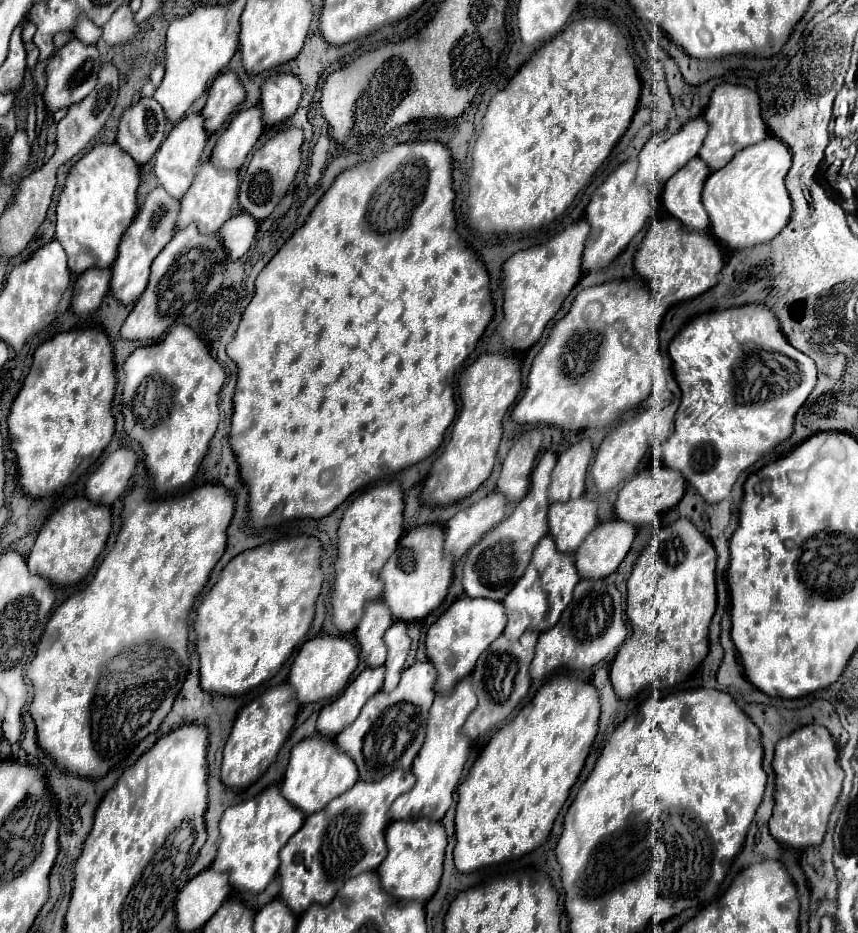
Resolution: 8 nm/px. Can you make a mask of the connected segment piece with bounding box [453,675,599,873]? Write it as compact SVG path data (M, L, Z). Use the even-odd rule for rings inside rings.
M555 675L553 679L549 679L539 691L537 695L533 697L531 703L527 703L519 715L507 723L505 727L501 727L487 743L487 747L483 749L483 753L479 755L479 759L475 761L475 765L471 767L469 775L465 777L465 781L459 785L459 803L457 803L457 815L455 815L455 831L457 831L457 845L455 845L455 867L461 871L461 873L471 873L479 867L485 867L485 865L493 865L493 863L501 863L509 857L521 857L525 853L531 853L533 849L537 849L549 835L551 827L553 827L553 821L557 817L557 813L561 811L563 803L567 801L567 795L569 795L569 789L575 785L577 777L579 777L579 771L583 769L585 765L585 759L589 755L589 749L591 749L591 743L597 735L597 721L599 721L599 699L597 699L597 689L589 683L589 681L583 681L583 679L577 679L577 677L571 677L571 675Z

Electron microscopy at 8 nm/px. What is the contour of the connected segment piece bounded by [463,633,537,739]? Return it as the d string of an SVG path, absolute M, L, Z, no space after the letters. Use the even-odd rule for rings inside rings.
M523 633L519 641L509 641L505 635L501 635L495 643L487 647L487 651L481 653L471 673L471 681L475 685L479 703L471 713L471 717L465 721L463 735L467 735L469 739L477 739L485 735L489 729L503 723L515 711L515 707L529 693L529 687L531 687L529 665L535 657L535 645L537 645L535 633Z

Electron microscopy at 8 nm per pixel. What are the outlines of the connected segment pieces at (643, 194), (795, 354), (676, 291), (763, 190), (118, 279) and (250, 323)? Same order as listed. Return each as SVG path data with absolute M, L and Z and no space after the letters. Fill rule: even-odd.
M637 161L621 163L591 195L591 201L585 207L585 221L591 231L583 251L583 273L607 267L647 223L653 211L653 193L647 185L635 185L635 169Z
M743 305L711 311L691 319L668 347L673 375L681 389L681 405L675 413L675 431L661 445L663 463L679 471L707 503L729 497L739 473L773 451L793 433L797 409L817 383L817 367L811 357L797 351L781 333L777 317L765 305Z
M667 217L659 223L653 223L641 249L635 253L635 271L643 277L663 305L675 305L689 301L719 283L723 269L723 255L709 233L693 233L681 227L679 221Z
M777 137L739 151L723 169L709 175L703 187L703 205L713 235L731 249L747 249L771 241L789 221L791 201L785 189L785 175L791 167L791 153Z
M157 187L147 195L147 201L143 203L135 221L125 231L119 245L119 255L111 267L111 291L115 291L119 303L131 305L145 291L149 281L149 267L153 259L159 255L159 251L171 241L177 213L179 213L179 201L175 201L163 187Z
M439 141L399 143L371 161L359 163L337 175L333 185L319 199L307 221L297 229L277 255L265 265L255 281L255 297L243 311L243 319L235 337L227 345L227 355L237 363L239 377L233 395L233 417L229 443L239 463L239 473L249 487L249 523L255 529L279 525L295 517L321 519L337 509L359 487L387 473L403 471L429 457L443 441L445 429L455 417L453 379L463 361L477 347L479 337L493 317L489 275L483 261L469 249L455 231L453 187L451 187L451 155ZM333 471L331 483L321 483L321 473Z

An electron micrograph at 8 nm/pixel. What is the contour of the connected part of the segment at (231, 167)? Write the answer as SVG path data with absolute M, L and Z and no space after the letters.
M251 107L239 111L231 119L229 127L219 135L211 151L211 163L225 171L237 171L245 163L247 155L251 153L261 133L263 133L261 109Z

